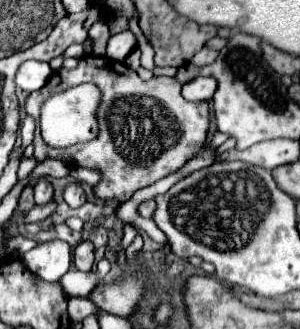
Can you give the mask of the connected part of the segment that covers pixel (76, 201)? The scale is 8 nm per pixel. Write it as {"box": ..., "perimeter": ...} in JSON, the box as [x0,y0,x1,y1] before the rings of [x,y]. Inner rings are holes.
{"box":[64,183,86,207],"perimeter":[[[70,183],[66,185],[64,189],[64,201],[70,205],[70,207],[80,207],[86,203],[86,197],[84,197],[84,191],[78,183]]]}

